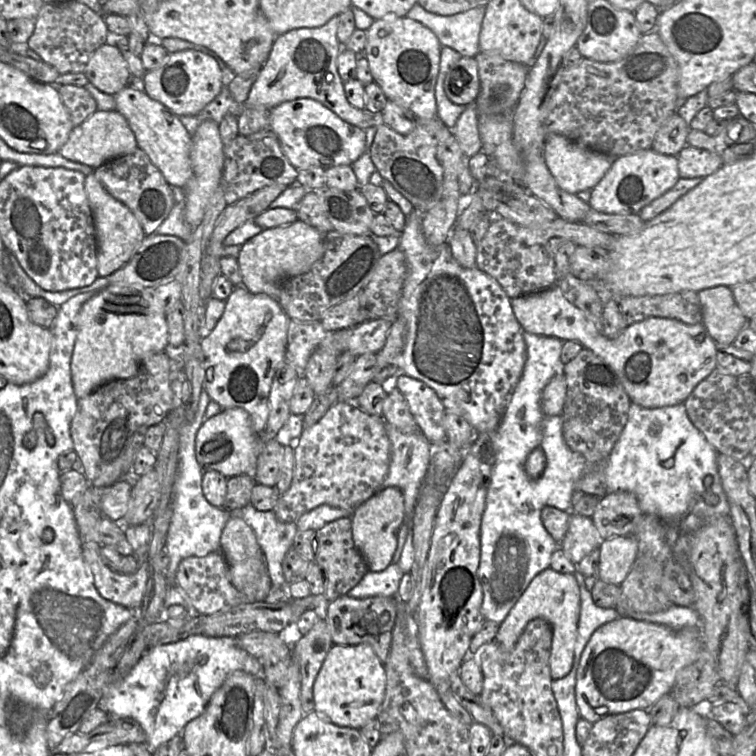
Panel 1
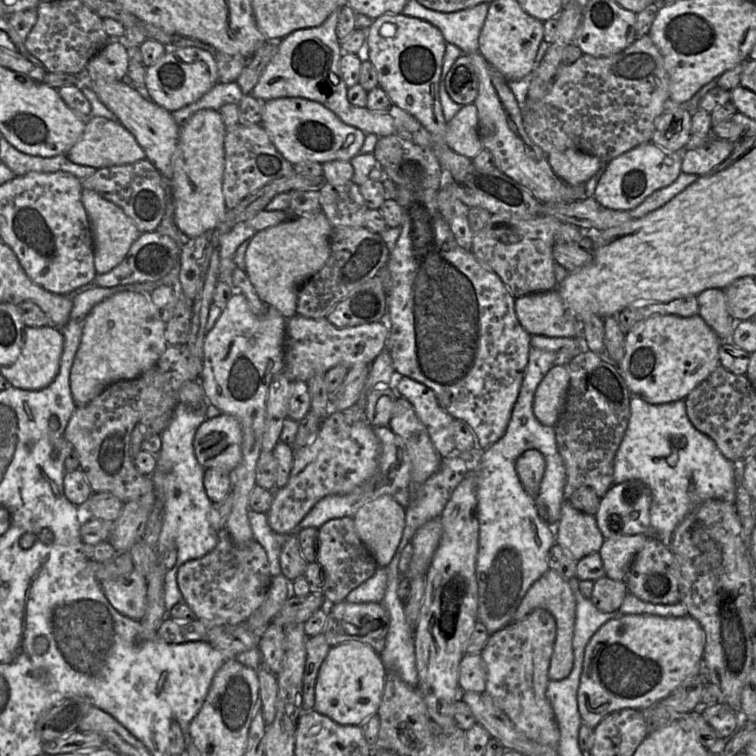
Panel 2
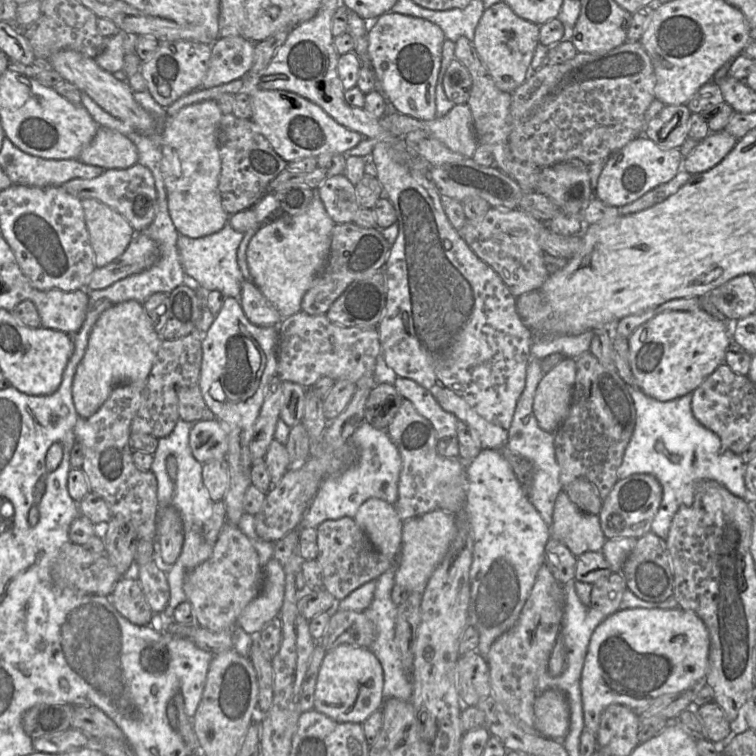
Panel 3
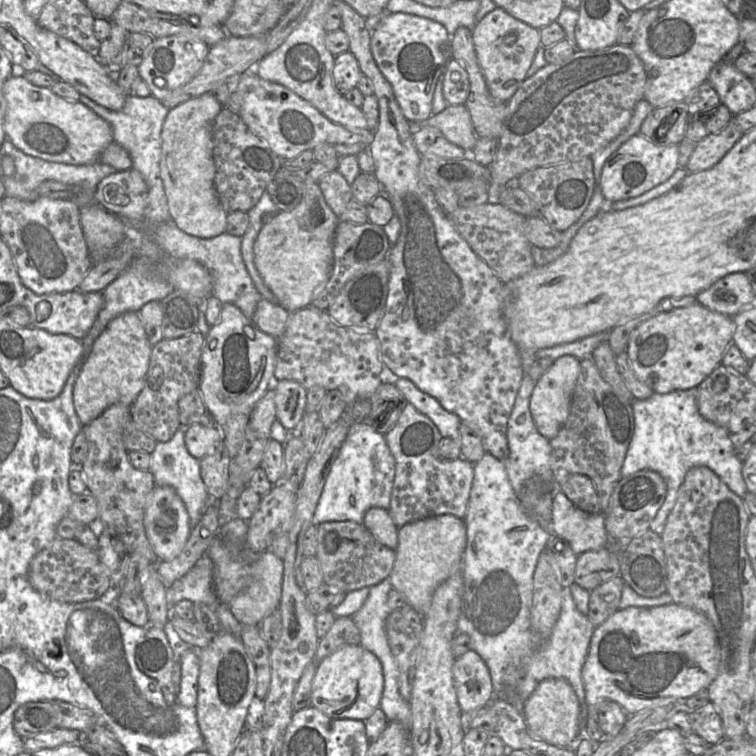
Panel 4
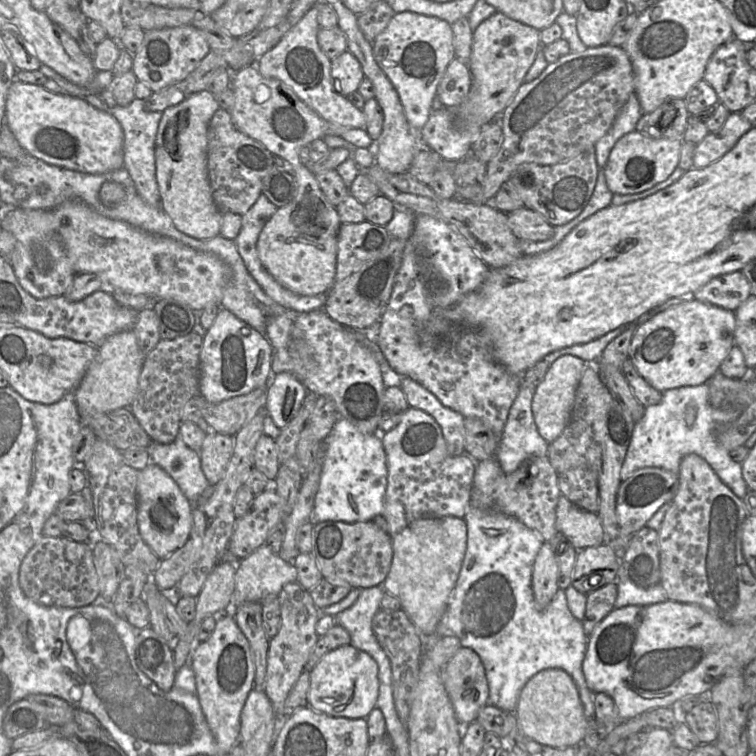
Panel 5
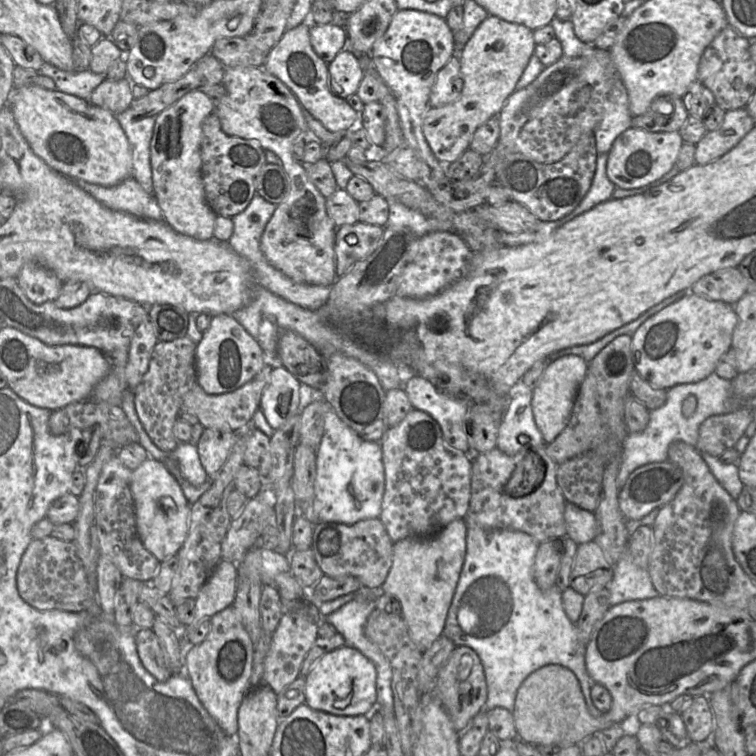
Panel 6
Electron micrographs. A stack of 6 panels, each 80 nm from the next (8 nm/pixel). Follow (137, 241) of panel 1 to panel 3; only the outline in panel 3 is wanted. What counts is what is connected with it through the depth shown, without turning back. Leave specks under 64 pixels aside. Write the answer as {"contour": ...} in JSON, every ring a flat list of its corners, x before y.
{"contour":[[84,199,81,204,94,264,104,267,124,253,136,231,120,213,96,199]]}

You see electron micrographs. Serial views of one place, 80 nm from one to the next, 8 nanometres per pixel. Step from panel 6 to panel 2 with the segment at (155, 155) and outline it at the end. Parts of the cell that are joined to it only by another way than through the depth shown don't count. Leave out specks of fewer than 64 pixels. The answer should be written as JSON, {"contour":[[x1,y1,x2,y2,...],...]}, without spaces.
{"contour":[[213,109,197,111,180,126,178,145,172,158,174,222,189,239,211,233,225,217,227,207,222,191,224,136,221,114]]}

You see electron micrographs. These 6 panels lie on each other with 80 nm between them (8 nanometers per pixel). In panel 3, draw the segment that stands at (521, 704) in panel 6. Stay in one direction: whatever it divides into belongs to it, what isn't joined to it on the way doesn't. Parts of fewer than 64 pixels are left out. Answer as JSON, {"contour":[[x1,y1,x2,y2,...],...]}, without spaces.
{"contour":[[549,689,538,695,534,703,534,729,541,735,562,741,570,725,570,710,565,695]]}

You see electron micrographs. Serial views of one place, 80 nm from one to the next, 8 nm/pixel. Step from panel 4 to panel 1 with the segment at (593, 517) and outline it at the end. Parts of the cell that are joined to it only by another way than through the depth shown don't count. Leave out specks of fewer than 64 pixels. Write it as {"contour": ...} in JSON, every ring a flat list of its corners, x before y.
{"contour":[[571,512,568,530,559,547,577,565,586,555,600,548,603,541,591,517]]}

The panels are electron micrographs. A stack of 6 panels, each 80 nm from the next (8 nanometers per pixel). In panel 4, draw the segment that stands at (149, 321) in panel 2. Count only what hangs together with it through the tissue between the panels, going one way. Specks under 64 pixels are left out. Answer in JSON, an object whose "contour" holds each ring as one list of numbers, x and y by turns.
{"contour":[[139,311,125,312,107,324,93,342,73,388,75,412,83,426,91,423,113,404,134,403,145,383,152,348]]}

